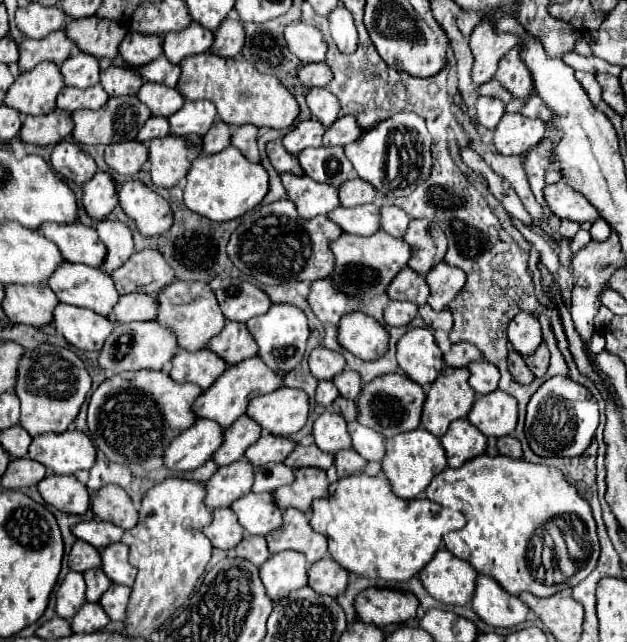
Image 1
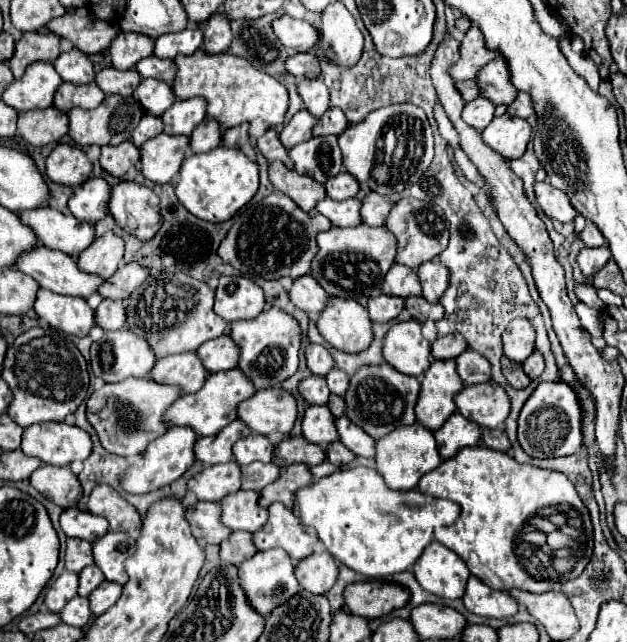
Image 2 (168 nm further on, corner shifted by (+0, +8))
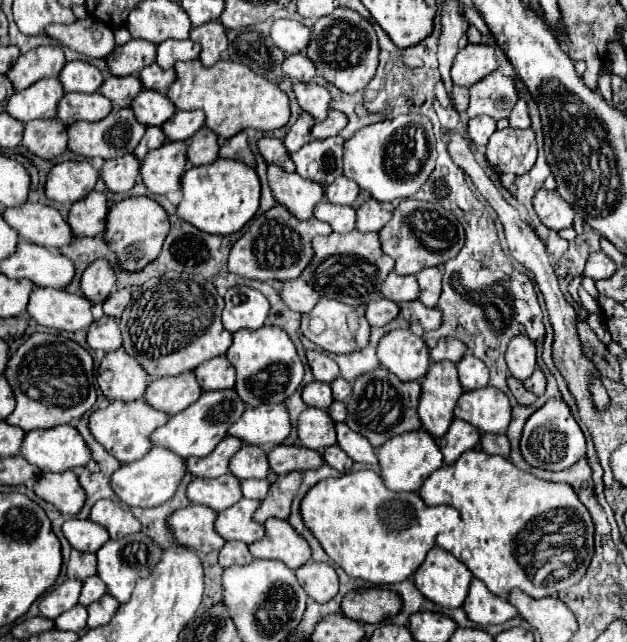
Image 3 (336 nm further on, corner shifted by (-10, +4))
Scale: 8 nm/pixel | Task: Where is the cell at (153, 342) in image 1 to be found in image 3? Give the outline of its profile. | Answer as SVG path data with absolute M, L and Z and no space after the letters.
M118 348L118 350L112 350L112 352L104 354L96 380L98 380L98 386L104 392L104 396L110 398L110 400L138 400L138 398L144 396L146 386L150 382L150 376L146 374L146 370L138 362L138 358L126 354L124 348Z

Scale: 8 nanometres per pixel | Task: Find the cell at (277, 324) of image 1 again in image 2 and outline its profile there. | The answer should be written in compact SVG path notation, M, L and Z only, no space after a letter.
M270 308L254 320L232 322L230 338L236 342L240 356L238 368L252 380L256 390L278 388L286 378L298 370L298 348L300 348L300 326L298 322L280 308Z

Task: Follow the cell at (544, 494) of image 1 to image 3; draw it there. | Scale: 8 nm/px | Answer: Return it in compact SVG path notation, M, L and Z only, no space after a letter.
M482 450L464 452L458 462L450 466L442 466L438 472L432 472L426 478L426 484L422 484L422 488L418 490L418 494L428 506L448 504L460 512L462 516L460 526L454 530L438 532L436 545L442 546L444 550L452 552L458 560L462 560L470 568L470 572L486 584L486 588L492 594L502 598L508 598L508 594L514 588L526 592L532 598L554 596L560 592L562 586L566 588L578 582L576 576L570 572L548 572L548 554L536 554L538 540L548 532L558 532L562 524L568 524L570 520L574 520L574 542L582 554L588 554L588 552L592 554L592 548L594 548L594 522L590 518L588 508L578 500L576 490L566 482L548 482L528 472L522 472L504 456L490 456Z

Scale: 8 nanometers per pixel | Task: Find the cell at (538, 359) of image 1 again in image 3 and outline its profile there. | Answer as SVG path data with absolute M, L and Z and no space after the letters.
M536 366L534 374L532 374L530 378L524 380L524 388L530 390L530 392L534 392L536 396L542 396L542 394L544 394L544 388L546 388L546 376L544 376L544 372L542 372L540 366Z

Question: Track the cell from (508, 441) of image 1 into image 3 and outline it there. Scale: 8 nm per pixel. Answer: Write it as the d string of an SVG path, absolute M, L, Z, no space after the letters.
M482 434L482 450L486 454L510 456L510 440L506 434Z

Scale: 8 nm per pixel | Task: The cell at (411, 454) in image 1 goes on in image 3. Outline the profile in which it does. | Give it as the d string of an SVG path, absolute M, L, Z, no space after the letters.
M416 430L416 432L406 432L402 436L394 436L386 444L378 448L378 460L380 460L380 474L384 478L384 484L390 490L396 492L416 492L422 482L438 468L444 466L442 452L434 440L434 436L426 430Z

